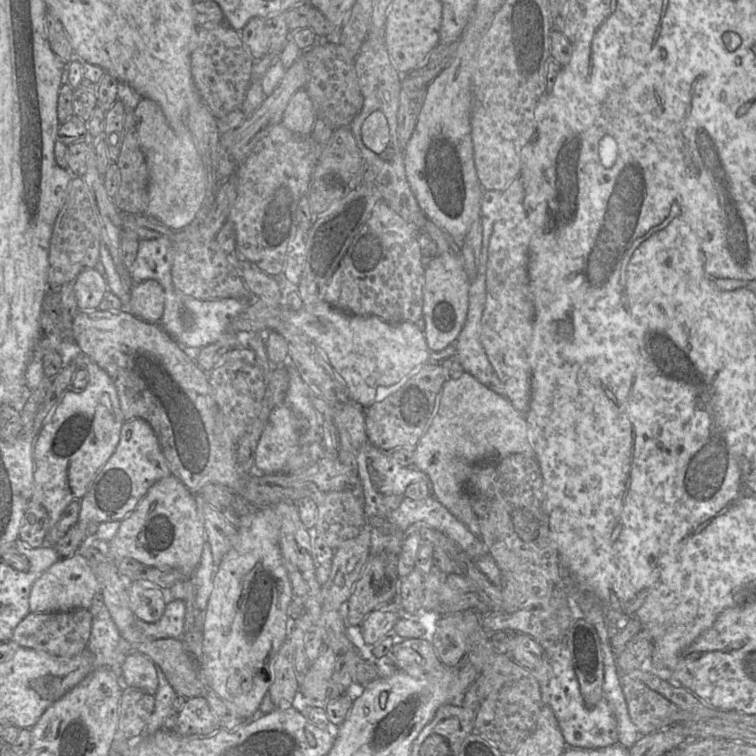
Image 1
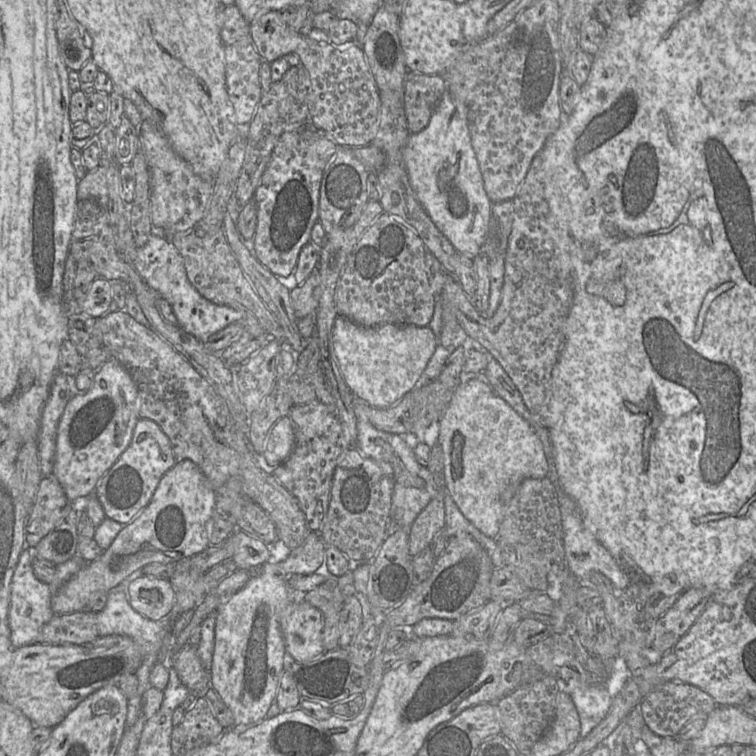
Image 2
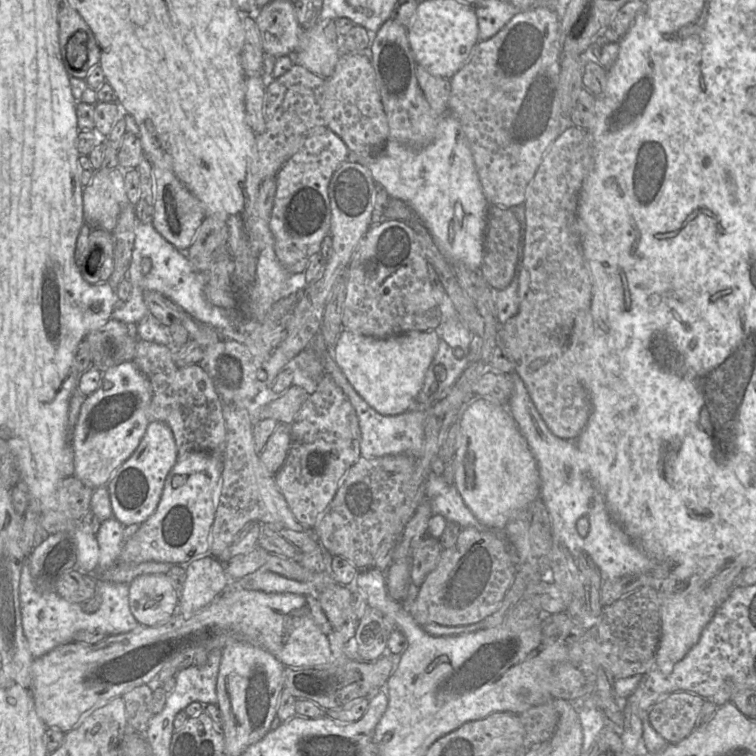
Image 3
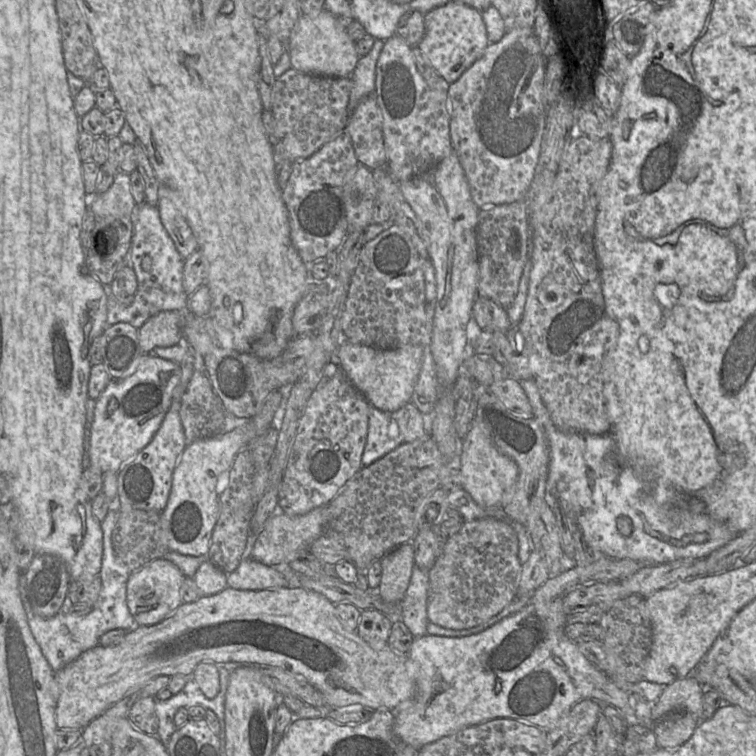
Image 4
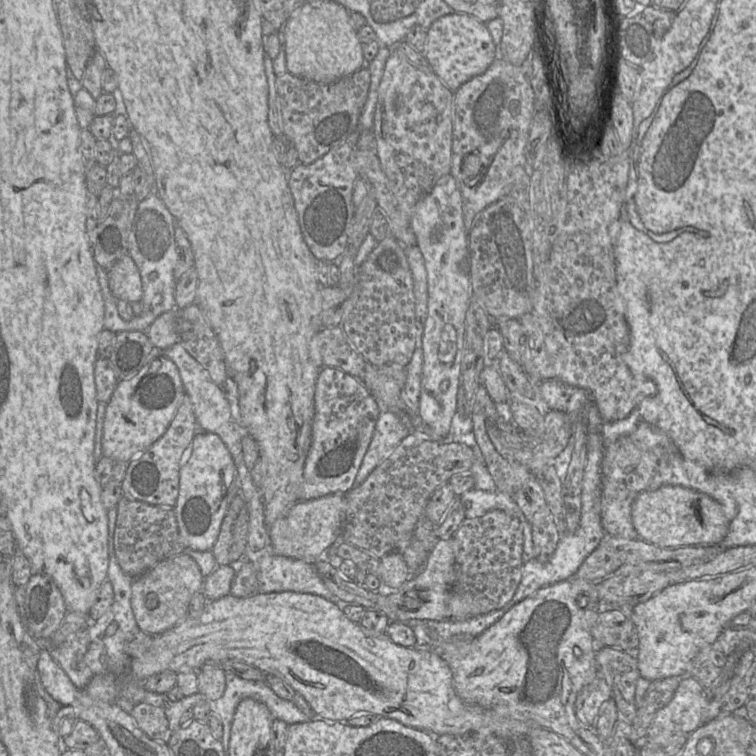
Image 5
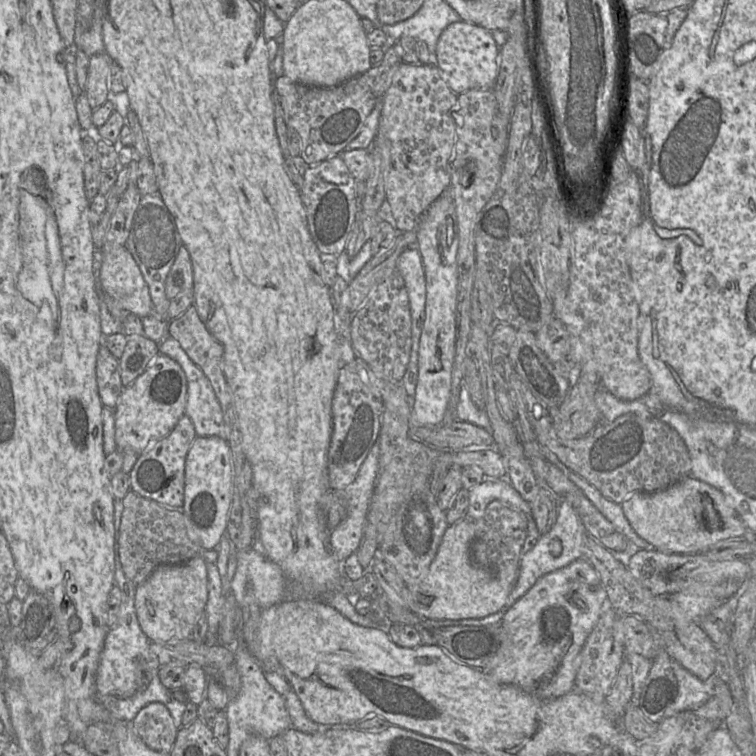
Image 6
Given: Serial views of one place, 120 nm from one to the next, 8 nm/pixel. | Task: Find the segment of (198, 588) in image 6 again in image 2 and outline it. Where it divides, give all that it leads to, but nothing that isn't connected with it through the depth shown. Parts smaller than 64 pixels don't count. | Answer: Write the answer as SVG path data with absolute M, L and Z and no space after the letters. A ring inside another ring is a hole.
M142 575L130 582L127 596L136 612L148 619L160 620L172 610L176 591L170 580Z

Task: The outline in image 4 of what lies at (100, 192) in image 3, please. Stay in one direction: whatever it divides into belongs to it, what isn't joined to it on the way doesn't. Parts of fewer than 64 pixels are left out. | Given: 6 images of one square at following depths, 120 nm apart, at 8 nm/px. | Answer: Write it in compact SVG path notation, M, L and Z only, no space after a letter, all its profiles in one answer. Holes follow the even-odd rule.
M117 172L112 185L103 193L94 193L89 209L96 219L105 217L131 218L136 205L131 193L130 174Z

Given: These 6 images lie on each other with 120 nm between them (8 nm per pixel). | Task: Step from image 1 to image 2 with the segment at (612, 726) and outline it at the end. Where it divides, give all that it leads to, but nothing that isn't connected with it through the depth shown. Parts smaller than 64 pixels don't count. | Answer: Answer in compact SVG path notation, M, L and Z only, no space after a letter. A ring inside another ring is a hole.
M558 679L559 692L572 698L581 724L580 739L585 738L608 714L613 697L604 683L588 684L574 680Z

